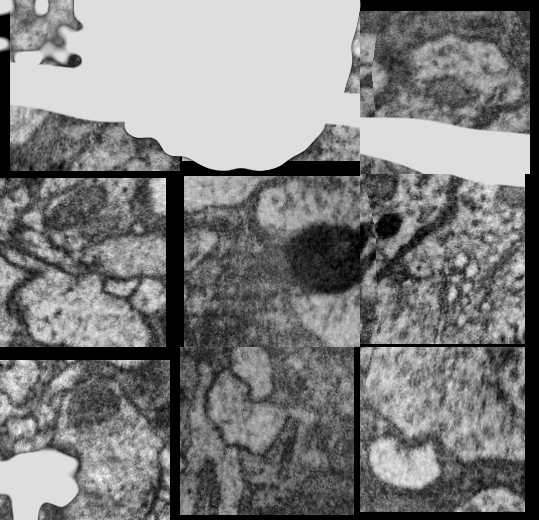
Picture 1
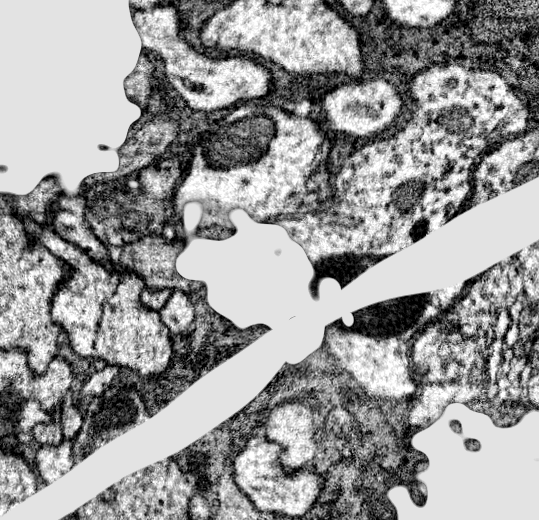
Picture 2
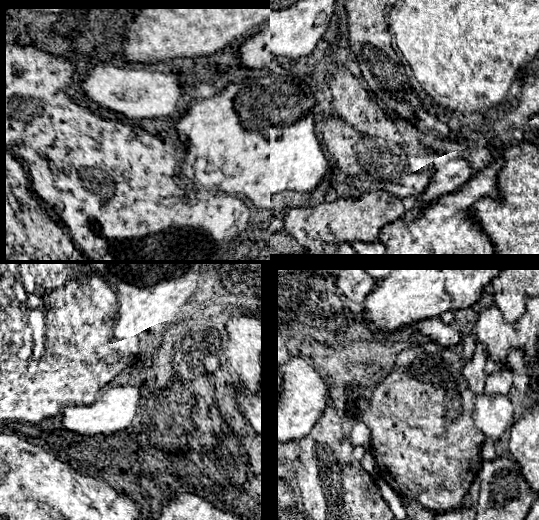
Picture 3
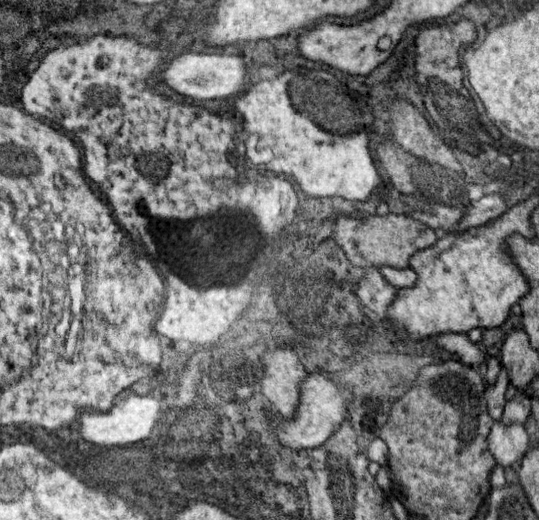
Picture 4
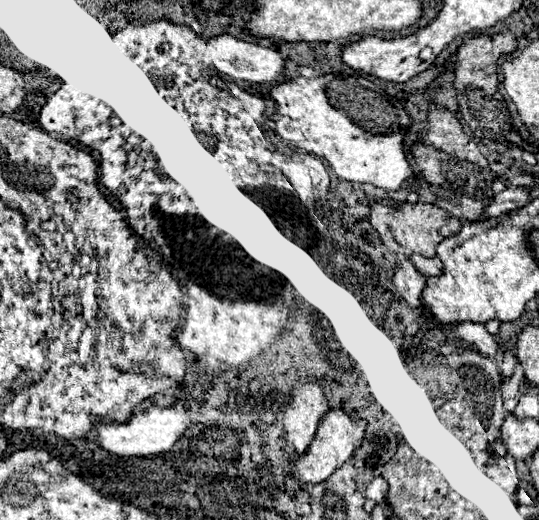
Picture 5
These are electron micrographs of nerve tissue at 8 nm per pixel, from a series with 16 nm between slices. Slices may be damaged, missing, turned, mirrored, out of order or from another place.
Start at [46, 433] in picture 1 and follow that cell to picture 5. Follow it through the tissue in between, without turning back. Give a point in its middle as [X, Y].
[523, 438]

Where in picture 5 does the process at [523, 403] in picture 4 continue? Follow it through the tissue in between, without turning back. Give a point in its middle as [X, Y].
[531, 404]

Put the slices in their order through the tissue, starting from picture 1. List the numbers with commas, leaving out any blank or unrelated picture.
1, 2, 3, 4, 5

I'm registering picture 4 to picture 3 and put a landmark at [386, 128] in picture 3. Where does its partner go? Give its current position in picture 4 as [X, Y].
[445, 156]

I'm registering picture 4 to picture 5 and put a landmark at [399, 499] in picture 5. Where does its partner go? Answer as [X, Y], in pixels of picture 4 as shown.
[401, 463]

